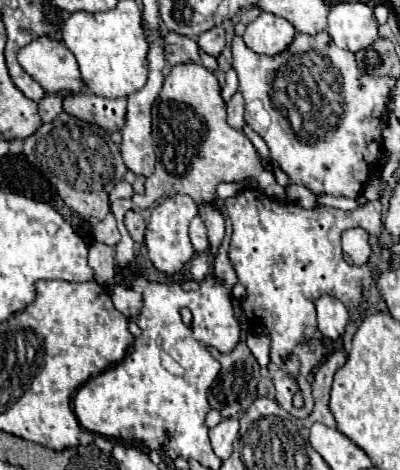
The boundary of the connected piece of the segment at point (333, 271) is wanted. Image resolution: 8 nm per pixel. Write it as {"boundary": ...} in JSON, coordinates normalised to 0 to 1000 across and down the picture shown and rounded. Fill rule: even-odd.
{"boundary":[[[605,404],[580,421],[560,426],[565,434],[565,451],[580,468],[580,506],[575,506],[575,557],[600,591],[600,604],[615,613],[615,638],[605,643],[605,660],[630,694],[630,702],[640,702],[640,711],[665,711],[675,719],[675,800],[685,809],[685,826],[690,826],[690,855],[730,885],[740,889],[765,889],[780,868],[785,868],[785,847],[780,847],[780,826],[770,817],[770,796],[775,787],[800,770],[805,753],[810,753],[810,736],[800,732],[805,711],[790,698],[790,660],[785,660],[785,643],[805,630],[805,626],[830,626],[835,634],[850,634],[850,643],[880,660],[895,651],[900,634],[905,634],[905,617],[915,604],[930,600],[930,566],[945,553],[940,540],[925,545],[925,557],[915,566],[875,566],[860,545],[855,545],[855,523],[850,523],[850,506],[855,494],[870,485],[910,485],[915,494],[935,494],[940,502],[955,498],[955,443],[950,430],[920,430],[905,443],[860,451],[860,447],[835,447],[820,438],[800,438],[785,447],[765,447],[745,434],[700,434],[680,421],[670,421],[660,409],[650,404]],[[760,719],[780,719],[775,732],[755,732]],[[720,757],[745,757],[750,766],[750,791],[745,804],[735,809],[730,800],[720,800],[710,791],[710,770]],[[750,834],[760,843],[760,868],[735,868],[730,864],[730,843]]]}

